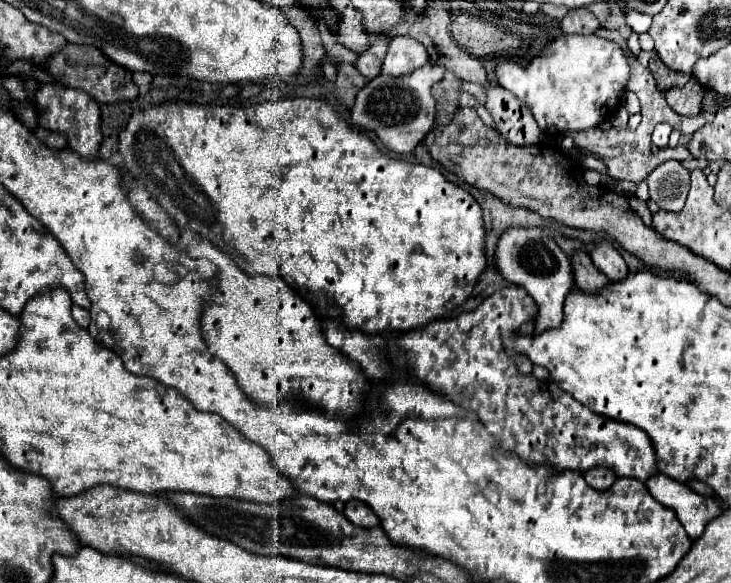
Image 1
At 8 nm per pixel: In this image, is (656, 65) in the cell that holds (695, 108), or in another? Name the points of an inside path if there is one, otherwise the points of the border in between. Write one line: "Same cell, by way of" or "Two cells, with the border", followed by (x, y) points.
Two cells, with the border (664, 94), (673, 87), (685, 86), (693, 77)

